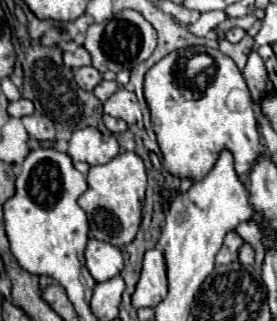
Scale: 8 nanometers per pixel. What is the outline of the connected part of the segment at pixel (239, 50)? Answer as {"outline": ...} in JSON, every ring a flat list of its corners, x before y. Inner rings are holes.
{"outline":[[245,35,239,43,229,43,227,39,217,39,219,41,219,51,221,53,225,53,225,55,229,55,233,61,235,61,235,65,239,67,239,69,243,69,245,67,245,63,247,63,247,55,251,53,251,47,253,47,253,39,249,37,249,35]]}

